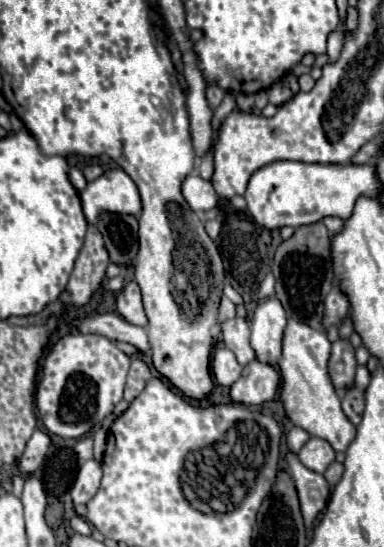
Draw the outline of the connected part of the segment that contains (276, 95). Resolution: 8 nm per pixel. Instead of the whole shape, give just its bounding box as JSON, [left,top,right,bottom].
[268,82,293,106]

